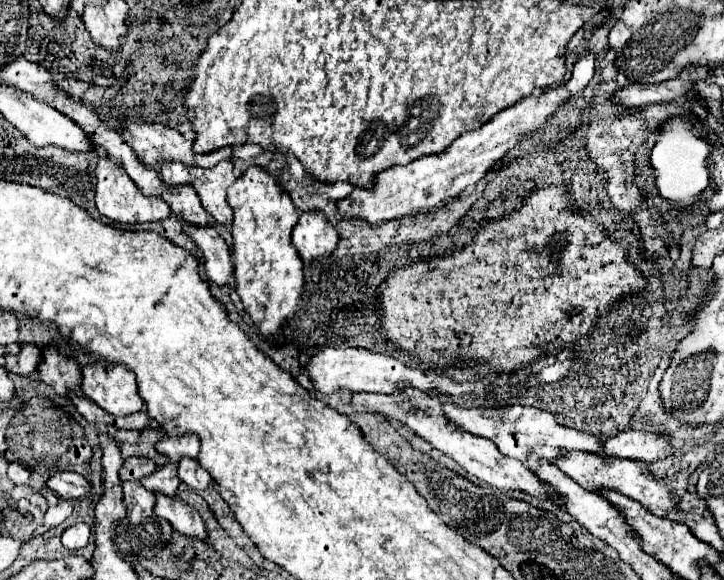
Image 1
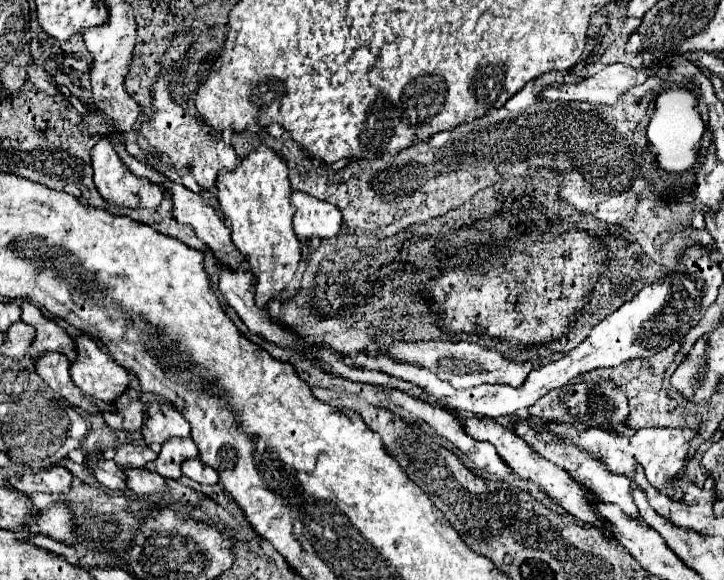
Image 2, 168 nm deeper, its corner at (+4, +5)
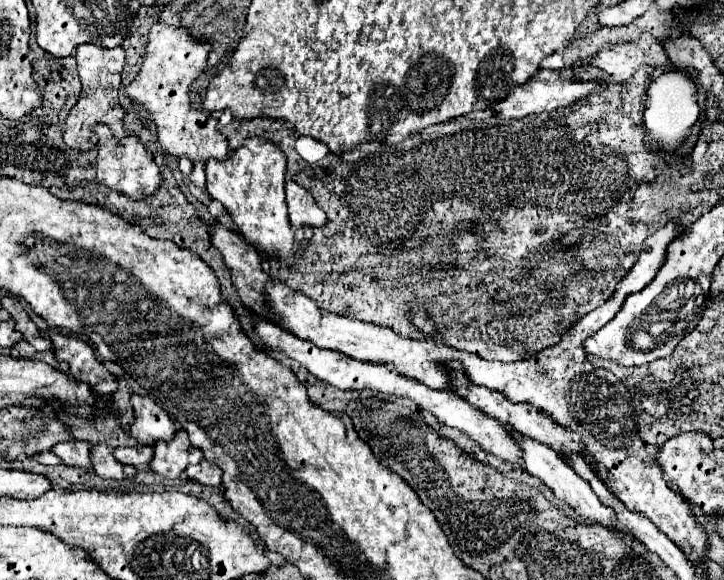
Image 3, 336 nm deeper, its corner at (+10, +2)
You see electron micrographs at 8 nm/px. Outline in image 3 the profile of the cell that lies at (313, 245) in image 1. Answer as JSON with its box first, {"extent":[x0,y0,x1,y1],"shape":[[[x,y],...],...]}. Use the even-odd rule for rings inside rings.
{"extent":[286,179,326,227],"shape":[[[292,179],[286,181],[286,201],[290,209],[290,223],[294,227],[322,227],[326,223],[326,213],[316,205],[310,191]]]}

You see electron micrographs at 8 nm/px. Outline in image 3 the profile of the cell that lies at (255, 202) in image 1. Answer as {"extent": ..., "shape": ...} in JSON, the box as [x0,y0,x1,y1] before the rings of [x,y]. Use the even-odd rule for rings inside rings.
{"extent":[206,137,294,259],"shape":[[[250,137],[224,161],[208,159],[206,167],[206,189],[212,199],[220,201],[234,223],[240,229],[240,235],[248,243],[256,243],[264,255],[276,255],[286,259],[294,243],[294,227],[288,221],[288,207],[284,197],[284,173],[286,173],[286,155],[282,149],[274,147],[272,141]]]}

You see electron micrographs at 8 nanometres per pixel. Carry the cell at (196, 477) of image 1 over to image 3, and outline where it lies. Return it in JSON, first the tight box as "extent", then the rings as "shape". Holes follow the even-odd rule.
{"extent":[186,459,222,487],"shape":[[[202,459],[198,465],[192,465],[186,469],[186,477],[200,483],[200,485],[210,485],[210,487],[220,487],[222,481],[222,471],[216,463],[210,463]]]}

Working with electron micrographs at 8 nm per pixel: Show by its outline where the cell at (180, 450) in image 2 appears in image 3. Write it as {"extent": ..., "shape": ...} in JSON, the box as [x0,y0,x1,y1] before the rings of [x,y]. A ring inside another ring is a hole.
{"extent":[150,429,202,479],"shape":[[[178,429],[172,441],[158,441],[154,445],[154,459],[150,469],[168,479],[176,479],[188,465],[200,463],[202,451],[188,441],[188,433]]]}

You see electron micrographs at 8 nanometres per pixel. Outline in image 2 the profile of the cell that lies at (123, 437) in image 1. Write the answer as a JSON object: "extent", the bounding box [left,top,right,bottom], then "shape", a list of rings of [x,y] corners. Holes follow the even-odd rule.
{"extent":[104,390,144,432],"shape":[[[128,390],[120,400],[116,400],[116,414],[104,414],[106,424],[112,430],[124,430],[124,432],[140,432],[144,426],[142,416],[142,404],[138,402],[138,392]]]}

